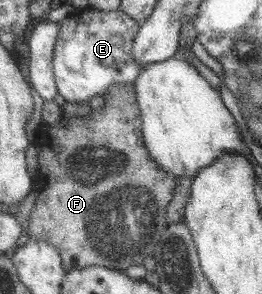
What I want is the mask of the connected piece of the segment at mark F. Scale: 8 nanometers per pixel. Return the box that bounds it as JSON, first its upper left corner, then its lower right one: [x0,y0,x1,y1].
[28,83,179,271]

